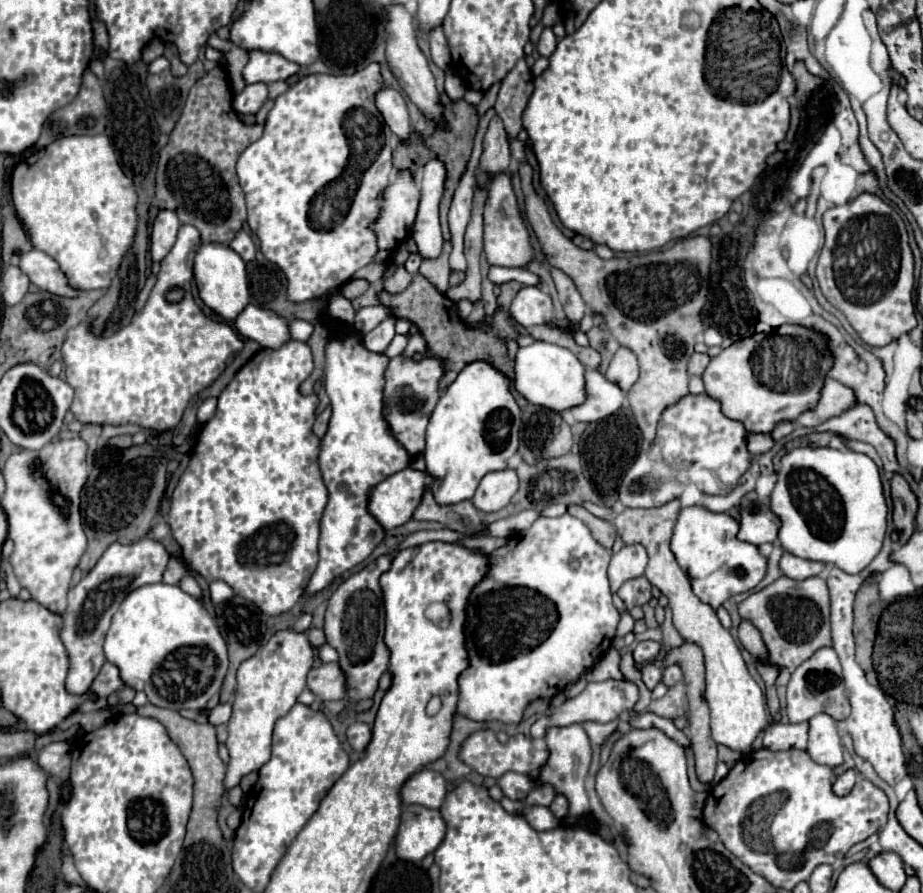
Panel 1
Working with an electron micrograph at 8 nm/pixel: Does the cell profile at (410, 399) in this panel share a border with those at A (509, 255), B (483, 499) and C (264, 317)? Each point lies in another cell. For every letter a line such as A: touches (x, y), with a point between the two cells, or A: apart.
A: apart
B: apart
C: apart

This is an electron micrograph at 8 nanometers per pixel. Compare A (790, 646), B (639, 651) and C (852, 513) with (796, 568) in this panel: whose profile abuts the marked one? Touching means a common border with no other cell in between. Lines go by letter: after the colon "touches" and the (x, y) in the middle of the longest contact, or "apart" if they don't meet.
A: touches (796, 579)
B: apart
C: touches (805, 558)

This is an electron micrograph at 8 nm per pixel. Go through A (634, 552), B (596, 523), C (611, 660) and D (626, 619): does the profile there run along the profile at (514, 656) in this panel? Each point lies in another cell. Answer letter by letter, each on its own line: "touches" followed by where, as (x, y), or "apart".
A: touches (607, 574)
B: touches (589, 530)
C: touches (598, 660)
D: touches (617, 624)

